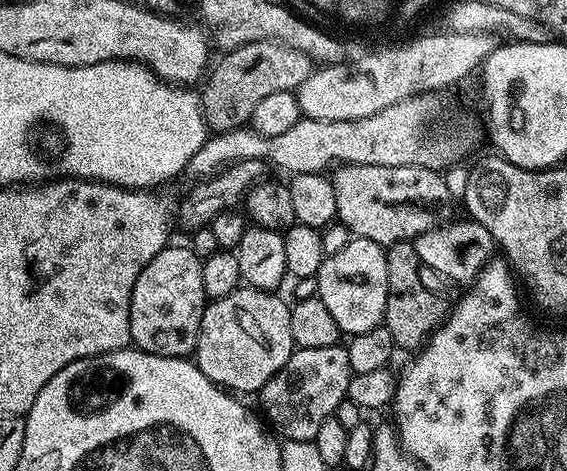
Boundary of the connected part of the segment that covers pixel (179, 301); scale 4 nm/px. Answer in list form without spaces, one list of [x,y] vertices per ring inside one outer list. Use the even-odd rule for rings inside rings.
[[[169,244],[139,272],[131,292],[129,313],[129,336],[136,349],[186,359],[196,351],[201,317],[207,305],[201,263],[202,259],[188,245]]]

